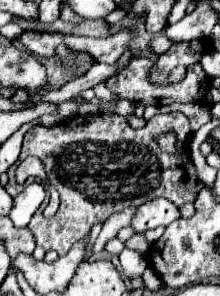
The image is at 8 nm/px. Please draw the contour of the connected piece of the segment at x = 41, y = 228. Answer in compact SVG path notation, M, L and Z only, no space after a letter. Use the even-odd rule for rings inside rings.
M104 113L86 117L78 115L64 125L50 129L42 125L32 127L24 137L22 153L18 159L28 155L40 157L48 173L48 183L58 189L62 199L54 219L44 219L42 211L32 217L28 229L36 235L36 243L46 251L54 249L64 255L78 239L88 235L96 223L104 223L114 211L140 207L154 197L170 199L176 203L176 207L194 203L204 183L198 177L188 175L188 137L190 125L182 113L154 115L146 127L138 131L132 129L124 117ZM170 131L176 133L178 155L162 151L156 141L158 135Z

